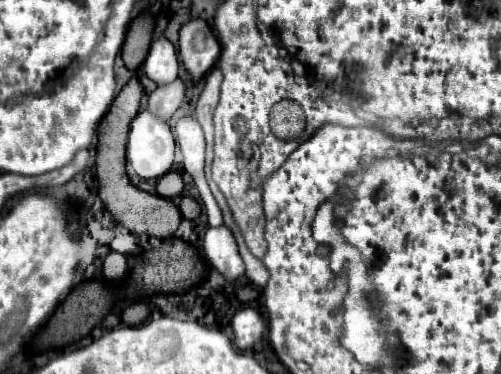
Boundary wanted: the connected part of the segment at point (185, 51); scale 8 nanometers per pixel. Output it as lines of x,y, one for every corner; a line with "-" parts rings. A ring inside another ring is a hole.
189,19
179,29
179,55
197,81
205,75
219,59
221,43
213,35
209,23
205,19

